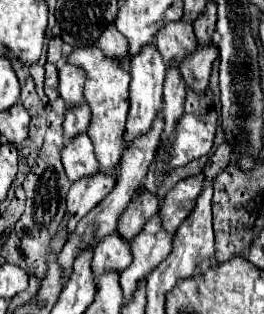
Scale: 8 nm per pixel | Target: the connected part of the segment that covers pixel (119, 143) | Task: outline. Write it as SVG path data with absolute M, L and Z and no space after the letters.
M81 47L73 49L73 53L67 59L73 65L79 65L87 71L85 81L85 99L91 107L91 123L87 135L93 141L97 161L101 163L101 169L115 169L123 155L123 135L125 135L125 121L129 113L129 71L111 57L105 57L105 53L97 47Z

